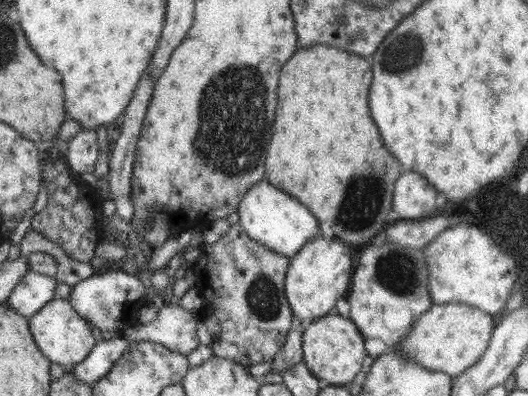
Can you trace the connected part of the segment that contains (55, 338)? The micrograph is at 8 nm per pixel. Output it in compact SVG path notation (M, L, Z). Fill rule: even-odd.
M57 297L48 302L29 319L28 324L38 349L51 363L61 364L65 368L80 364L97 344L91 332L91 325L78 315L68 299Z

